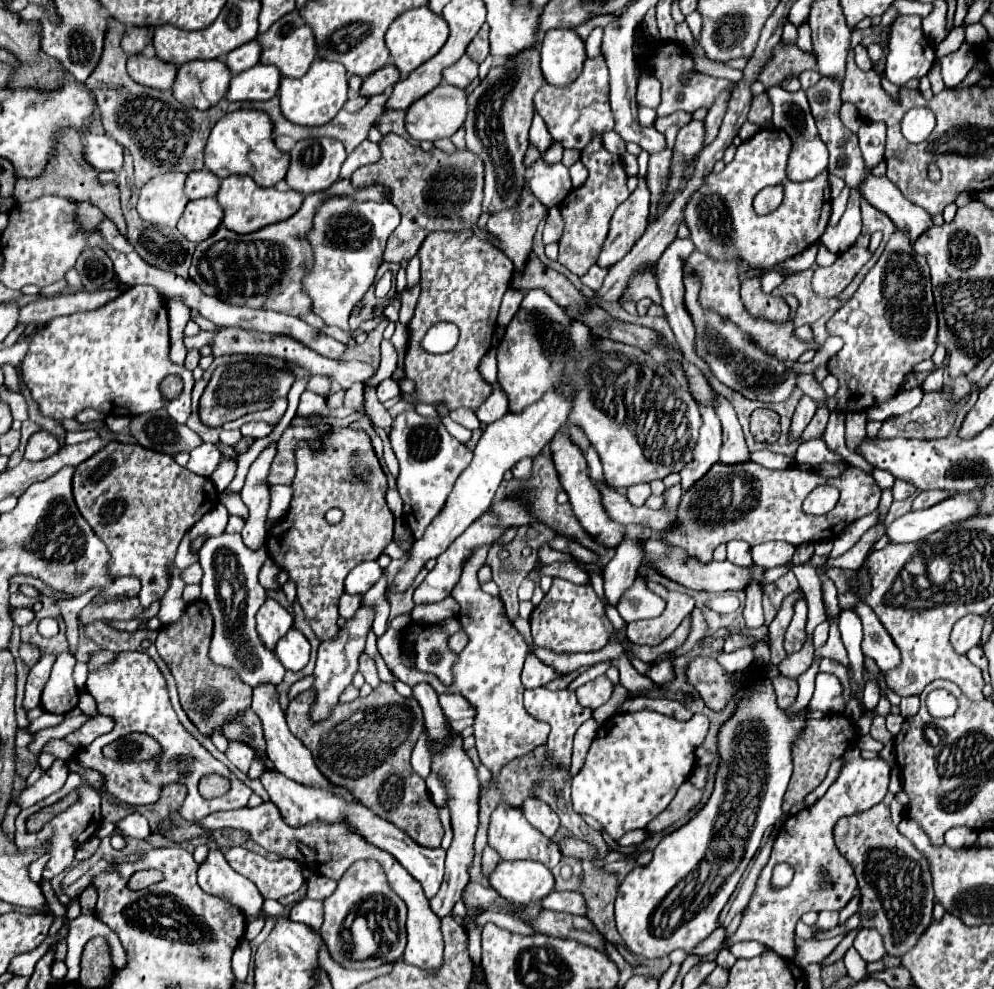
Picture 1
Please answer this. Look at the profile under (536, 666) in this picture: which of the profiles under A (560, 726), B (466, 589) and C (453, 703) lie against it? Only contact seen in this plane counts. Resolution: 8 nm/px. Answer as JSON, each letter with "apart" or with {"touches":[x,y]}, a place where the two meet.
{"A":{"touches":[534,687]},"B":{"touches":[521,674]},"C":"apart"}

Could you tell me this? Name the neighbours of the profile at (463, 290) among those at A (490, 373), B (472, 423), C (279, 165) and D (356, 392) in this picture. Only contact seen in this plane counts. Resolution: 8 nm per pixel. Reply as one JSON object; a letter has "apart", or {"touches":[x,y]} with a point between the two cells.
{"A":{"touches":[480,371]},"B":{"touches":[463,407]},"C":"apart","D":"apart"}

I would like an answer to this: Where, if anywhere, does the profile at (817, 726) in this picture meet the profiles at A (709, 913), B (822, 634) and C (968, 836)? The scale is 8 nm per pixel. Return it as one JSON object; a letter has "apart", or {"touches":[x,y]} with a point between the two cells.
{"A":{"touches":[792,768]},"B":"apart","C":"apart"}

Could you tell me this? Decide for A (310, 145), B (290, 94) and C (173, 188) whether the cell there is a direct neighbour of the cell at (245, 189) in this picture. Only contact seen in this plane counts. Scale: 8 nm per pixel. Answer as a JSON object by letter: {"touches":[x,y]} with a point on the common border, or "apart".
{"A":{"touches":[296,191]},"B":"apart","C":"apart"}

